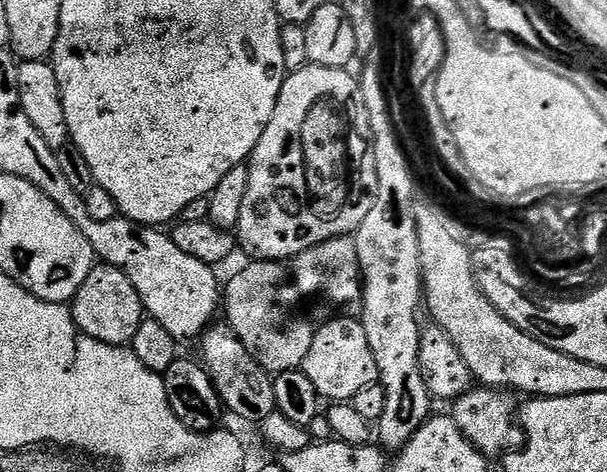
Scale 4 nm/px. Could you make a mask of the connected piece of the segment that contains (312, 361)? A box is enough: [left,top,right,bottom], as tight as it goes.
[301,318,379,404]

